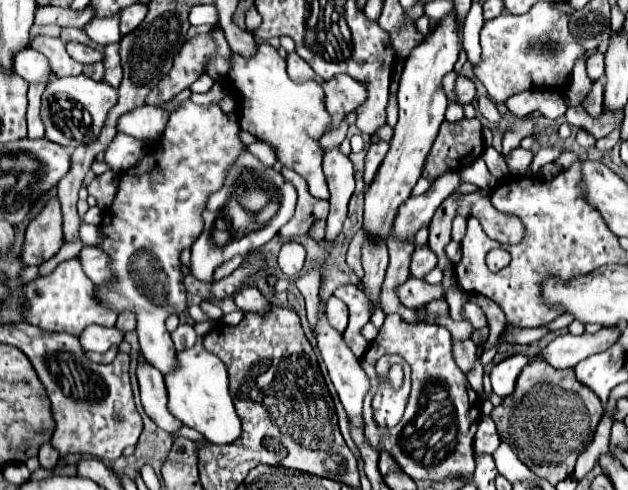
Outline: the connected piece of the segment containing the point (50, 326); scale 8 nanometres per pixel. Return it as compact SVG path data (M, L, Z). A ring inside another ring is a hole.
M78 256L64 260L56 266L56 270L50 276L36 278L32 280L26 288L24 294L28 298L28 312L26 320L42 330L48 332L66 332L72 336L80 336L82 330L90 324L100 324L100 326L114 326L118 314L110 310L106 304L98 302L94 296L94 282L84 274L82 264Z

